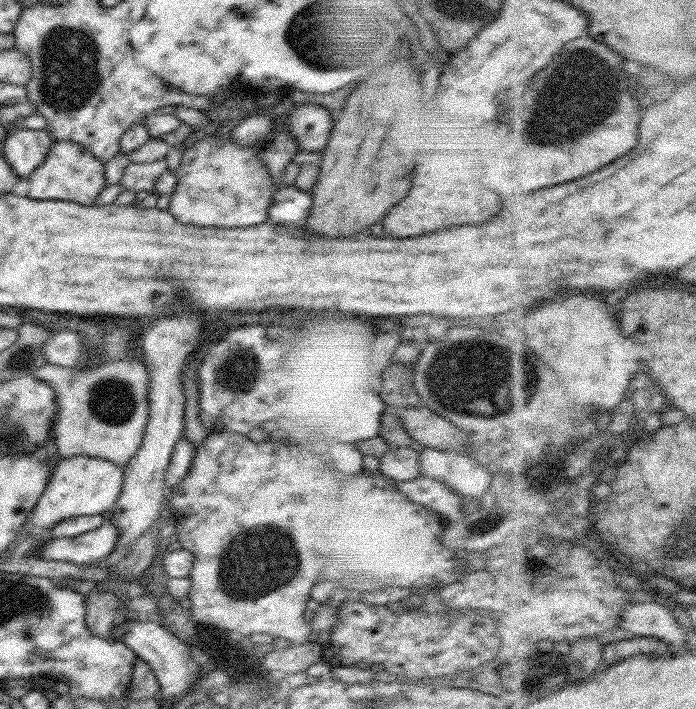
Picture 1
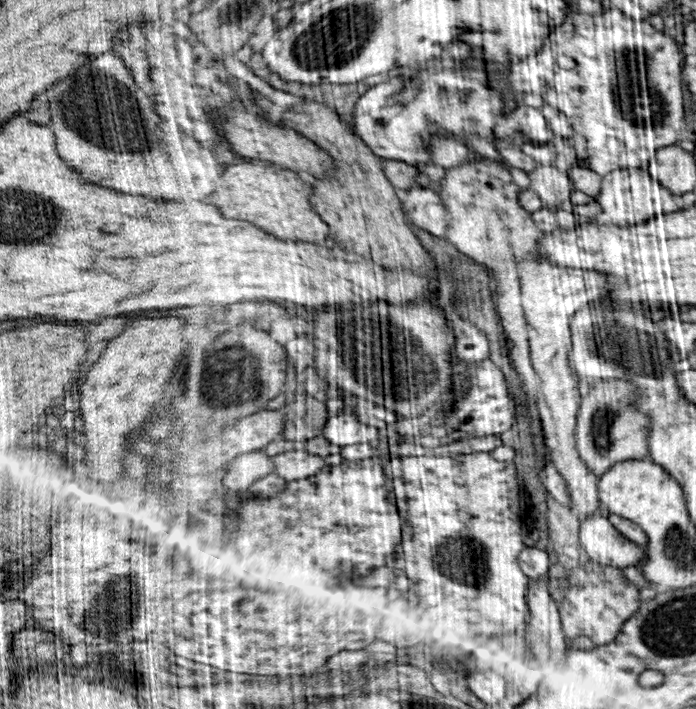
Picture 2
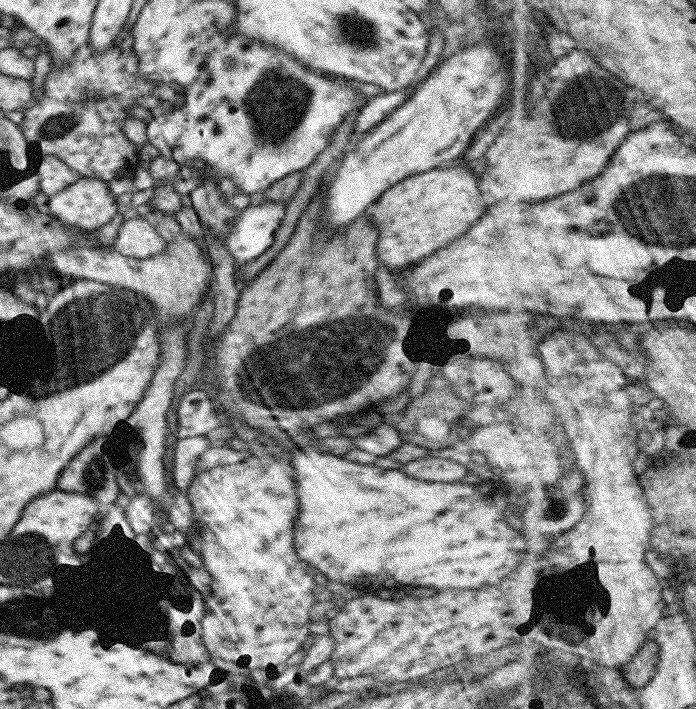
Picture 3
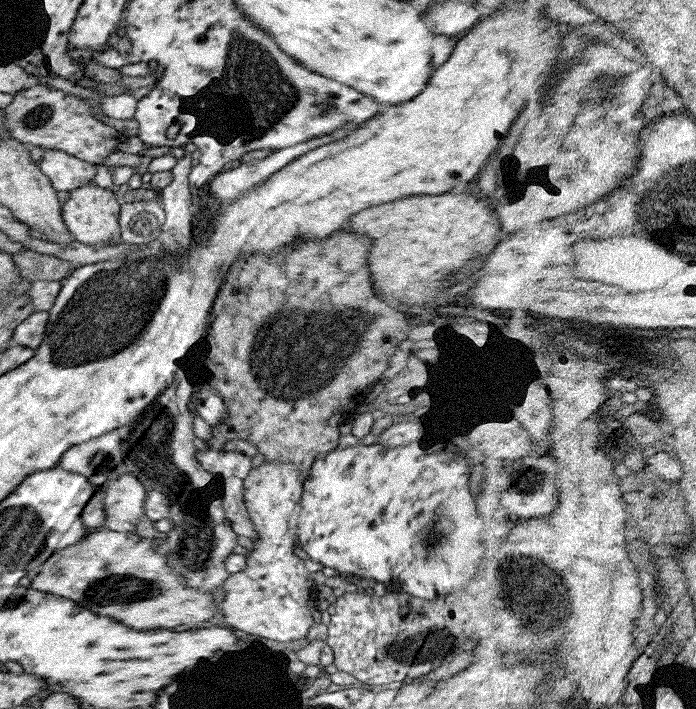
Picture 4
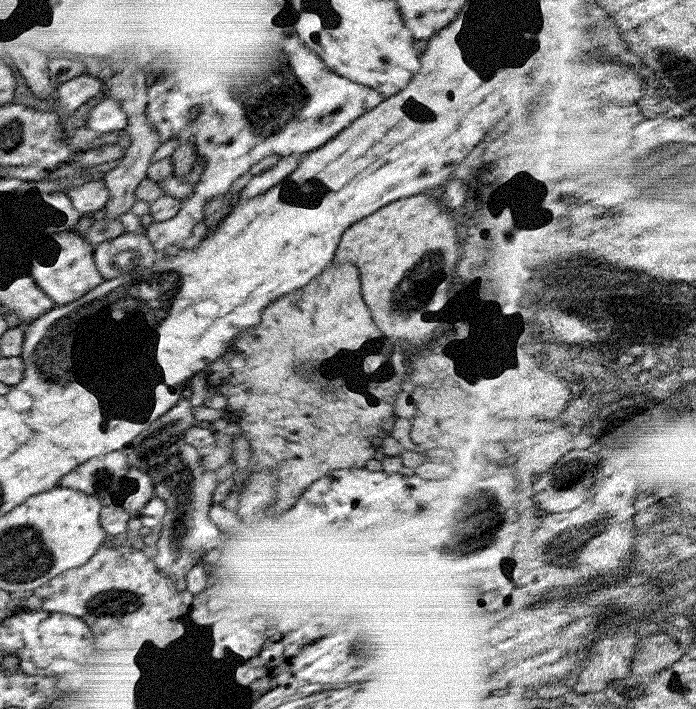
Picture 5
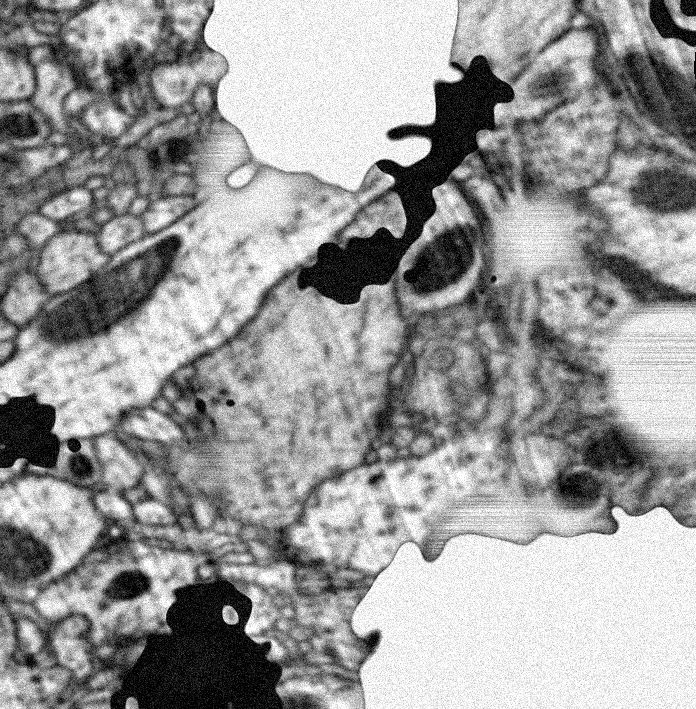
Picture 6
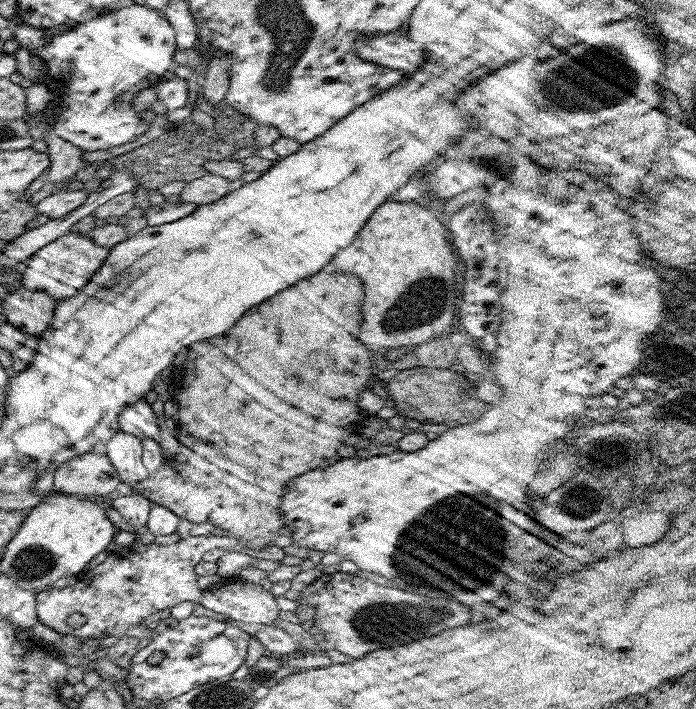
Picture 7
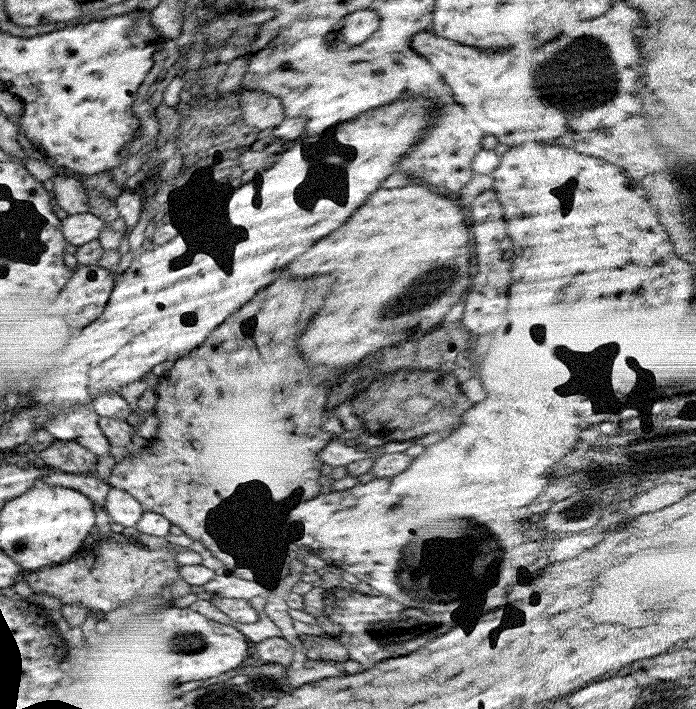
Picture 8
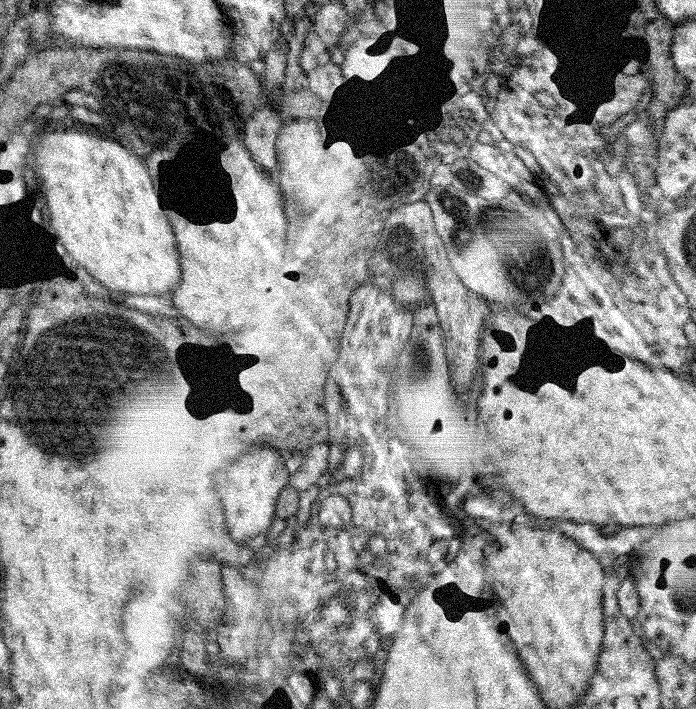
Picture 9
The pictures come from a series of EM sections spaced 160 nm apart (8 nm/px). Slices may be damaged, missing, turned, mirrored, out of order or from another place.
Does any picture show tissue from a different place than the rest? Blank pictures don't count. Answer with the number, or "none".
9

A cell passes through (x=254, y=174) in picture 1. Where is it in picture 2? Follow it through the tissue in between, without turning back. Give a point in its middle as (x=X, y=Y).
(x=536, y=301)

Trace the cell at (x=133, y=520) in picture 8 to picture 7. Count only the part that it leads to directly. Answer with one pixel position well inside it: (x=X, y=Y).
(x=135, y=510)

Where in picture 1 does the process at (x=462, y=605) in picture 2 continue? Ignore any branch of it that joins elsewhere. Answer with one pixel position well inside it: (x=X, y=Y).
(x=259, y=517)

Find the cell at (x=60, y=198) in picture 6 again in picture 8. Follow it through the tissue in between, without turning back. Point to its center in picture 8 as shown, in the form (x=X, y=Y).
(x=79, y=229)

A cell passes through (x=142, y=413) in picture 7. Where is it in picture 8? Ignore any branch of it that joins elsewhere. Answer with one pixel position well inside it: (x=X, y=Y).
(x=112, y=405)

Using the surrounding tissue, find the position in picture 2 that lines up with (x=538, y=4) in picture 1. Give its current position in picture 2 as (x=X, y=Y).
(x=143, y=23)

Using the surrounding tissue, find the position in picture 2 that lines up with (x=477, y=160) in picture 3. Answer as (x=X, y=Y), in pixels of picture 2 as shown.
(x=218, y=165)

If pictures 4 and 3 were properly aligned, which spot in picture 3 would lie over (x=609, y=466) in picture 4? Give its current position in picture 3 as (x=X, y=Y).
(x=635, y=478)

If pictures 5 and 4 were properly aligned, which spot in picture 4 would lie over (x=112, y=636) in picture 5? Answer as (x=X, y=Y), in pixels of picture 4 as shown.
(x=127, y=618)

